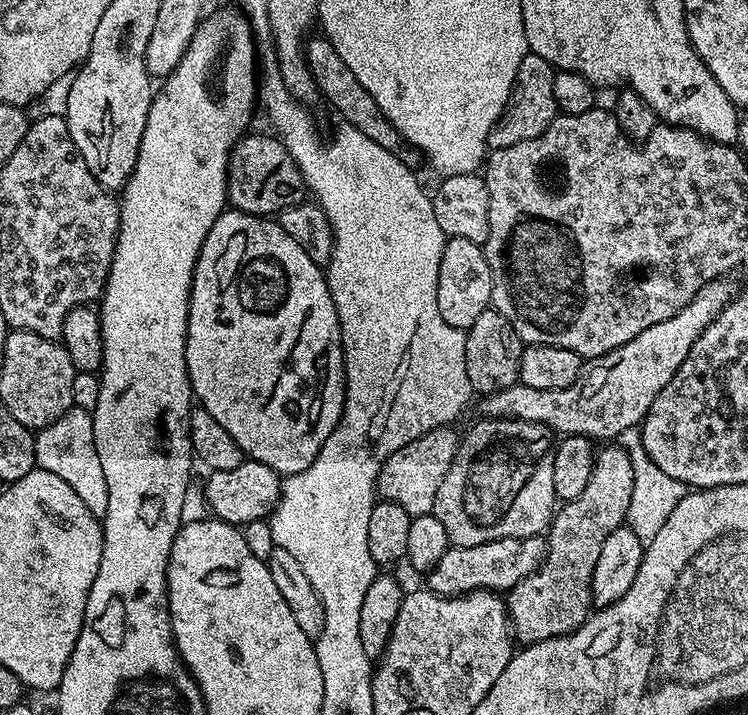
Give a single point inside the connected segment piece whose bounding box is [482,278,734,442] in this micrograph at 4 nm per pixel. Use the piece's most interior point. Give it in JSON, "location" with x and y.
{"location":[613,392]}

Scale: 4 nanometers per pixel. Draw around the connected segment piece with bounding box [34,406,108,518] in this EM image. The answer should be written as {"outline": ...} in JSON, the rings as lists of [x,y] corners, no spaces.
{"outline":[[[73,406],[62,418],[55,420],[50,426],[39,429],[35,433],[36,462],[42,470],[50,470],[50,474],[58,474],[62,482],[67,482],[82,498],[86,510],[101,518],[108,509],[108,491],[106,490],[106,474],[102,474],[102,461],[98,459],[98,450],[92,447],[92,414],[86,407]]]}

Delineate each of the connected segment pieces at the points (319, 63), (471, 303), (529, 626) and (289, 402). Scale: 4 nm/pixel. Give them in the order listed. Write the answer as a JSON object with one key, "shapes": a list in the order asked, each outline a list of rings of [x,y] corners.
{"shapes":[[[[327,38],[319,39],[309,39],[304,50],[304,56],[308,59],[308,68],[316,80],[319,95],[323,99],[324,96],[328,99],[329,106],[341,116],[339,119],[343,123],[354,126],[362,134],[366,134],[366,138],[378,142],[378,146],[382,146],[386,151],[399,153],[402,138],[397,135],[396,128],[390,121],[380,113],[378,102],[374,102],[374,98],[370,98],[370,94],[358,82],[358,78],[354,78],[354,70],[350,70],[350,66],[342,62],[338,50],[334,50],[332,43]]],[[[466,238],[444,241],[442,262],[438,266],[438,314],[450,326],[467,330],[492,303],[492,275],[484,257],[484,249]]],[[[619,446],[599,449],[596,465],[582,494],[567,501],[553,515],[546,533],[544,563],[513,588],[507,589],[506,611],[510,632],[521,645],[568,636],[588,619],[593,607],[594,565],[598,563],[598,554],[602,554],[606,538],[610,538],[610,534],[627,521],[630,494],[634,494],[634,470],[624,449]]],[[[225,210],[214,226],[210,226],[210,234],[206,234],[200,257],[196,260],[196,270],[192,274],[192,298],[188,301],[188,341],[184,349],[188,381],[192,384],[195,399],[225,428],[226,434],[238,442],[247,459],[262,462],[279,472],[281,477],[287,478],[306,470],[306,466],[318,458],[318,450],[322,450],[326,438],[330,438],[334,426],[344,413],[344,345],[340,343],[340,319],[332,291],[328,288],[325,269],[314,263],[310,254],[306,254],[306,250],[302,250],[302,246],[294,242],[294,238],[290,238],[290,234],[286,234],[286,230],[282,230],[275,219]]]]}

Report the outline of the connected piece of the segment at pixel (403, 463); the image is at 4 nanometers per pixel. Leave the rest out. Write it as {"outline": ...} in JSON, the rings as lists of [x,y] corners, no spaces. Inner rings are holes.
{"outline":[[[448,426],[435,428],[422,434],[414,442],[402,446],[402,450],[394,450],[394,454],[390,454],[390,458],[386,458],[381,464],[376,479],[379,499],[402,506],[402,510],[406,510],[410,517],[429,515],[438,494],[438,486],[442,486],[442,478],[446,478],[456,457],[458,436],[452,430]]]}

